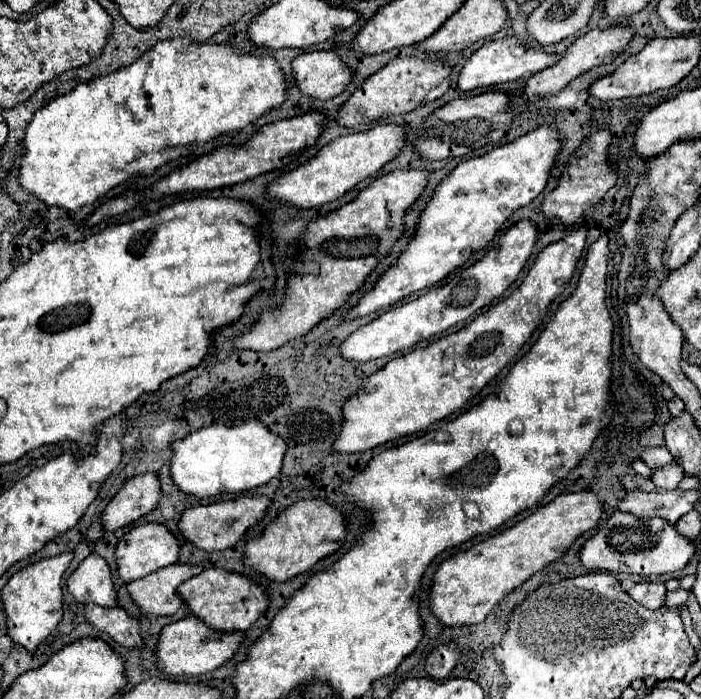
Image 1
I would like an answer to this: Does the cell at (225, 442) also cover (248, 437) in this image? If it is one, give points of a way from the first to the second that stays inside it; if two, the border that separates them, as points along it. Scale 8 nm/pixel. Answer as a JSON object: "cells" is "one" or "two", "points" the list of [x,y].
{"cells":"one","points":[[237,431]]}

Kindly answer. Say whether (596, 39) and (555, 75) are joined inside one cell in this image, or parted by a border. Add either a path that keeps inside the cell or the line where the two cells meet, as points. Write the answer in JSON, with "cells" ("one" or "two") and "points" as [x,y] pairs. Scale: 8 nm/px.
{"cells":"one","points":[[575,59]]}

